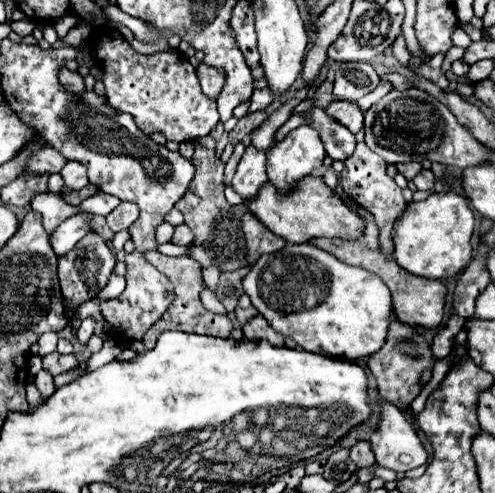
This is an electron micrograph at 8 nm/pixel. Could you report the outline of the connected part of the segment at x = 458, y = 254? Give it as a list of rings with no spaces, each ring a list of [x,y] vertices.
[[[432,193],[424,201],[412,201],[396,219],[394,257],[396,263],[412,275],[426,279],[448,279],[466,269],[472,259],[474,213],[466,199],[456,193]]]

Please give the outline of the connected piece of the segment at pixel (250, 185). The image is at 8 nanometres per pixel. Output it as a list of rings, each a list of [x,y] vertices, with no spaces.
[[[248,145],[242,159],[240,159],[240,163],[238,163],[236,175],[232,179],[232,187],[246,201],[248,197],[254,197],[256,191],[260,189],[260,185],[266,183],[266,181],[268,181],[268,175],[266,175],[266,151],[256,149],[254,145]]]

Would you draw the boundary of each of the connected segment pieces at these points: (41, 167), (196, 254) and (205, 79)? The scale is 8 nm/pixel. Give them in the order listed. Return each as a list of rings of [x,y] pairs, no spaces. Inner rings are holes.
[[[46,145],[46,149],[34,153],[26,165],[26,171],[28,173],[58,173],[62,167],[64,167],[66,159],[62,157],[62,153],[56,153],[56,149],[50,149]]]
[[[208,135],[196,141],[196,151],[192,155],[196,167],[192,185],[188,193],[174,205],[184,215],[184,223],[194,233],[194,243],[188,247],[188,255],[202,265],[202,269],[214,265],[222,273],[236,271],[240,267],[254,265],[256,259],[264,253],[274,253],[286,245],[286,241],[266,229],[246,205],[232,207],[224,197],[224,163],[216,159],[216,143]]]
[[[200,63],[198,65],[198,79],[200,79],[200,85],[202,85],[202,93],[208,99],[216,99],[222,85],[224,85],[224,73],[214,69],[214,67],[208,67],[208,65]]]

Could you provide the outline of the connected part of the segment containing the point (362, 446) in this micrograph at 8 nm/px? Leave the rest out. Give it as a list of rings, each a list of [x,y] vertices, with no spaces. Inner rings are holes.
[[[356,441],[350,447],[350,457],[358,467],[370,467],[374,463],[374,453],[366,441]]]

